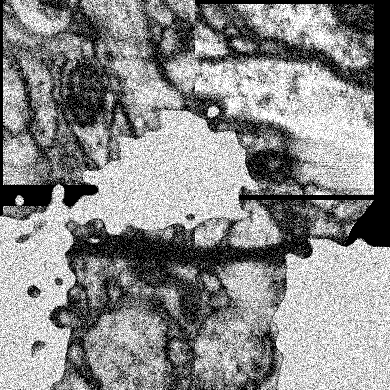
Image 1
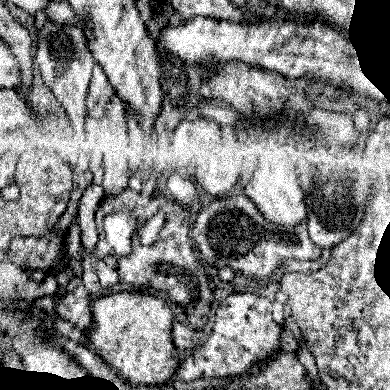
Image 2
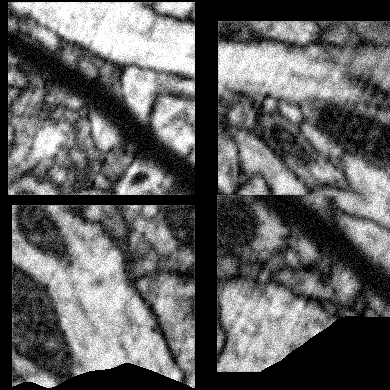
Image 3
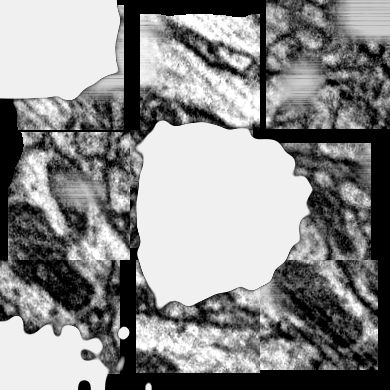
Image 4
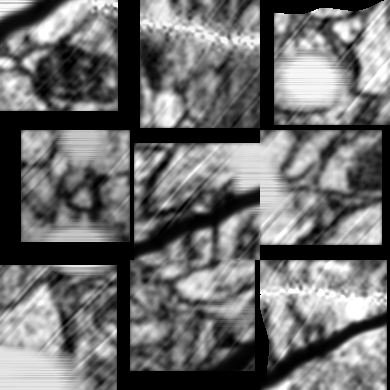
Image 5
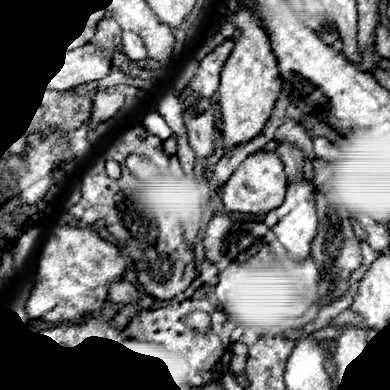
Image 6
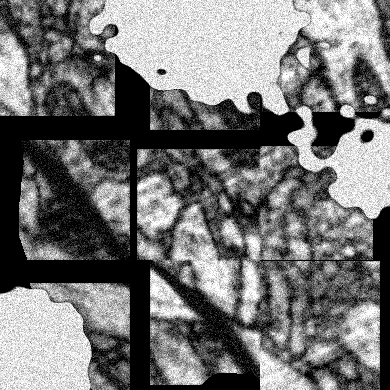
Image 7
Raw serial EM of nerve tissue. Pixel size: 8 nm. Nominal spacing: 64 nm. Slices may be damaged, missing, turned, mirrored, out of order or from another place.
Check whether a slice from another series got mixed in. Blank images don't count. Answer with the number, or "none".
none

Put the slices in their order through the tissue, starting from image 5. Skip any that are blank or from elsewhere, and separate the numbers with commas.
5, 2, 1, 6, 4, 7, 3

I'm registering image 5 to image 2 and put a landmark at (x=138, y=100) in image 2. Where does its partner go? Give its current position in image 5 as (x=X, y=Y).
(x=140, y=200)

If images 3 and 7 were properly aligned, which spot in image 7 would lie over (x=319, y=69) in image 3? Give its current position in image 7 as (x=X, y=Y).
(x=107, y=309)

